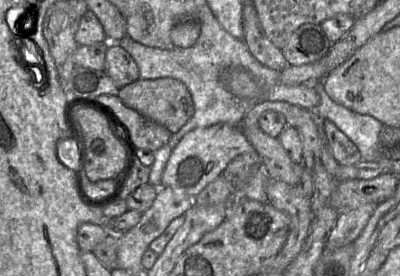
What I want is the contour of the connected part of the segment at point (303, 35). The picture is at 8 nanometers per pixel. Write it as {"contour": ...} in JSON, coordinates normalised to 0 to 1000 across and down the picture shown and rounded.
{"contour":[[[770,83],[735,112],[705,185],[720,239],[750,239],[798,217],[825,167],[803,91]]]}

